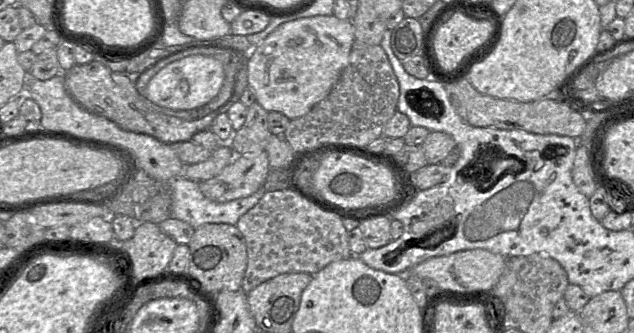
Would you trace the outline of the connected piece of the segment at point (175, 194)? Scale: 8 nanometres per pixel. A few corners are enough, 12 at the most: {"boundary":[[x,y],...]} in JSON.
{"boundary":[[175,176],[171,217],[194,229],[207,223],[236,226],[266,193],[219,203],[199,182]]}

